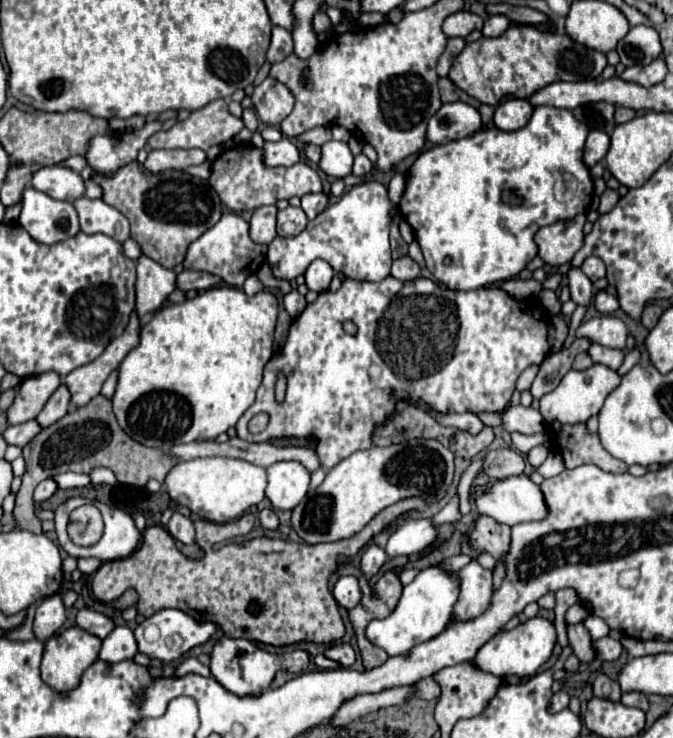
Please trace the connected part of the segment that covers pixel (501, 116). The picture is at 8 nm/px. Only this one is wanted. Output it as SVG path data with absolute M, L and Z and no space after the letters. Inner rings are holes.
M513 99L497 107L493 123L503 131L517 131L529 123L533 105L527 99Z

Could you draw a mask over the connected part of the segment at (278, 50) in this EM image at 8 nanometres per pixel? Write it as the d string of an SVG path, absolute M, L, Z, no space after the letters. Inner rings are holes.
M273 27L271 31L271 45L267 51L267 61L277 63L283 61L289 53L293 53L293 39L291 33L283 27Z

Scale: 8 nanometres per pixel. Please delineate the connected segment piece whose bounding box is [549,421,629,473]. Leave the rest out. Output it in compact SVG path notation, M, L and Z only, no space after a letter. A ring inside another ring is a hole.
M553 421L549 425L549 433L553 433L553 449L563 457L565 469L575 469L581 465L597 465L609 473L625 473L629 469L627 463L609 455L597 433L587 433L585 423L563 425Z

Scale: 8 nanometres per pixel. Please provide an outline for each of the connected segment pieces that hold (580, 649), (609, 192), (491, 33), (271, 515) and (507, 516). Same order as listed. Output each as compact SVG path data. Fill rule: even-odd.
M583 623L567 627L567 635L569 635L571 649L579 657L579 661L591 663L595 659L595 649L593 649L593 639L591 639L589 631L583 627Z
M605 189L605 193L601 195L601 203L599 203L599 213L609 213L615 203L619 201L619 193L613 189Z
M493 15L485 21L485 27L481 33L485 37L499 37L507 27L509 27L509 19L505 15Z
M261 509L259 511L259 521L265 529L277 529L277 525L279 525L279 519L277 519L273 509Z
M524 473L491 481L477 497L475 505L481 515L489 515L509 527L545 517L541 489Z

